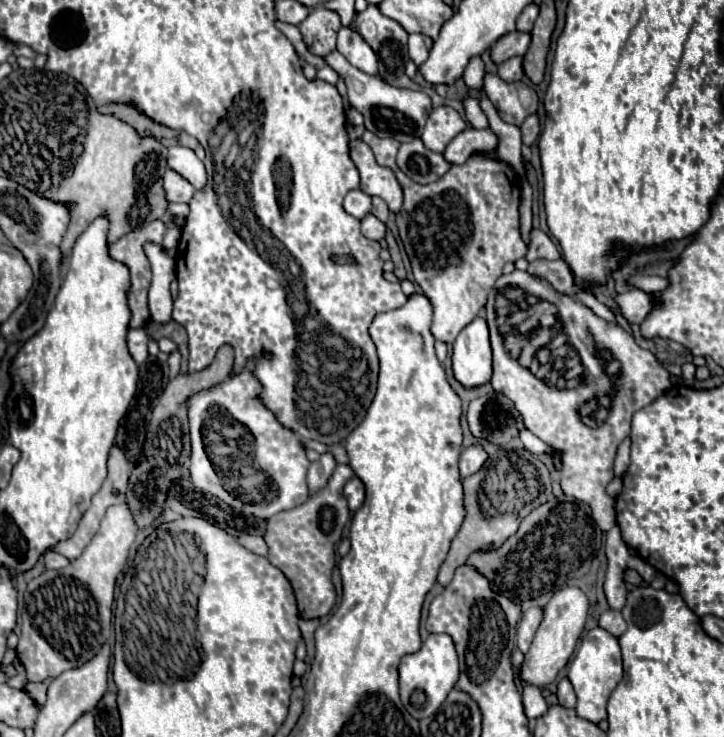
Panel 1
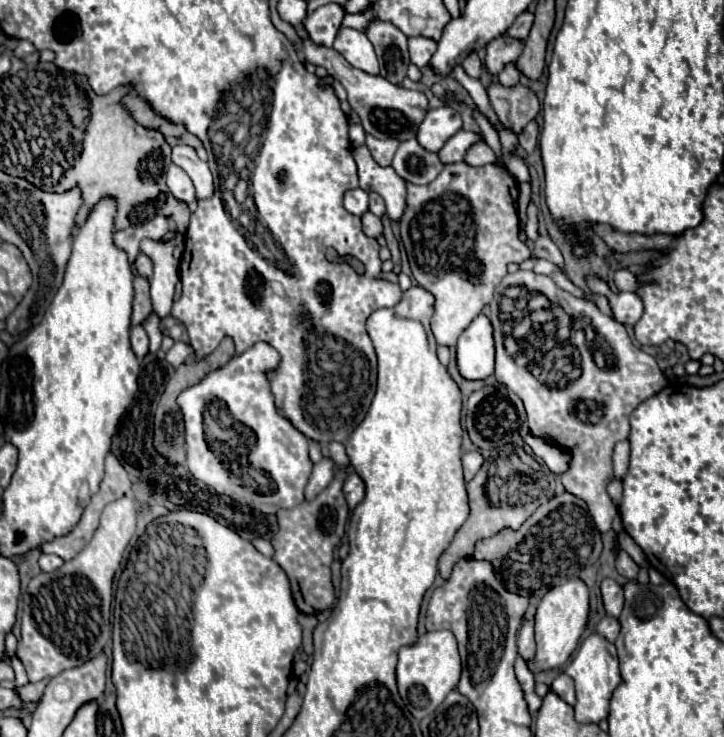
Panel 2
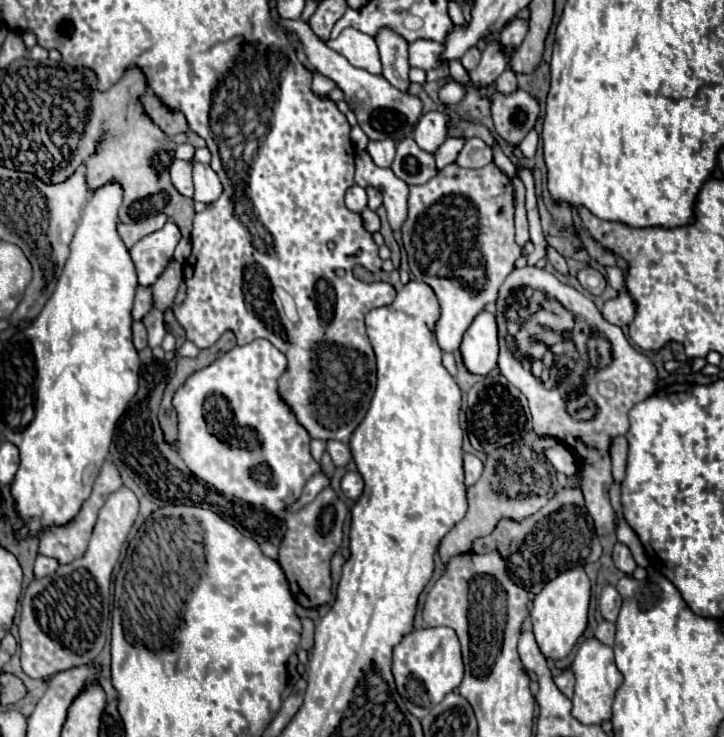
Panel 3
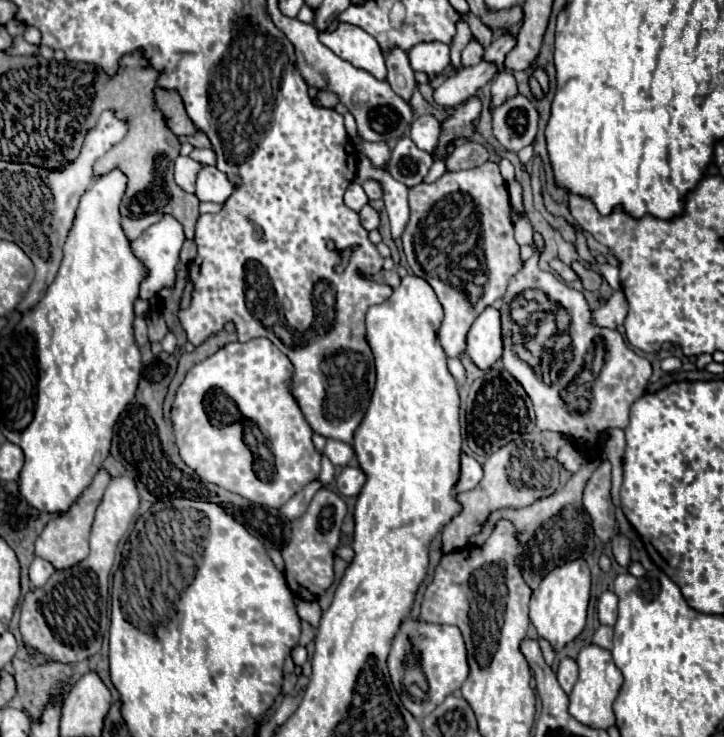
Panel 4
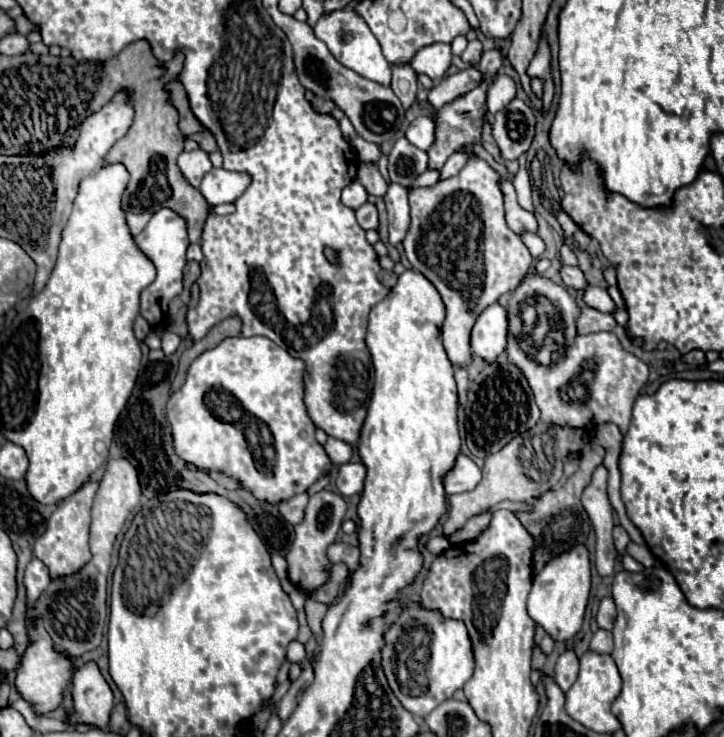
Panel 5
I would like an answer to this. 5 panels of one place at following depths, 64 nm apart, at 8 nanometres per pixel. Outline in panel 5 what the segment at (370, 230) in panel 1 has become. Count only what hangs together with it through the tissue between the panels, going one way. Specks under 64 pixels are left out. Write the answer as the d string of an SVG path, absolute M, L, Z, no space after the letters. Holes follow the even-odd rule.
M366 202L364 206L360 206L356 210L356 218L358 218L358 224L364 228L364 230L372 230L372 228L378 228L378 212L376 212L376 206Z

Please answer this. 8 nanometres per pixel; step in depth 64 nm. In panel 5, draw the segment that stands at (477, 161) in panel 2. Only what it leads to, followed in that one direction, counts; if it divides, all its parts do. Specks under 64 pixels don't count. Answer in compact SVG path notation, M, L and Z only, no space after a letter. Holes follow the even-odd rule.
M458 150L458 152L454 152L454 154L446 160L446 164L442 166L442 170L440 170L440 178L456 176L456 172L460 172L460 170L466 166L468 156L470 156L470 152L466 152L466 150Z

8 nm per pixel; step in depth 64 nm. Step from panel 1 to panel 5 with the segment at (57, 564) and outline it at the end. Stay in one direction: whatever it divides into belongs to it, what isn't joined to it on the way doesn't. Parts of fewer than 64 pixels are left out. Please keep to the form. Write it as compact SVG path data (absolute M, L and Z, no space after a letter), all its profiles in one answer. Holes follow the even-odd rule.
M32 558L30 564L26 566L26 574L24 574L24 584L26 584L26 592L28 592L28 604L36 602L36 596L40 596L40 592L44 592L48 582L50 582L48 566L42 560Z

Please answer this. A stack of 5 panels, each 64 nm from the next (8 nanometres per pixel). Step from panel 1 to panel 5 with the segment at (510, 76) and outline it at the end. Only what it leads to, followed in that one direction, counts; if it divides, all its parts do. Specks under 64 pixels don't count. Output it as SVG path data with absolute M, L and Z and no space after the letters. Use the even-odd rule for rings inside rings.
M496 76L494 82L488 88L488 100L486 100L486 108L490 114L496 114L500 108L504 108L512 98L516 96L516 84L510 76Z

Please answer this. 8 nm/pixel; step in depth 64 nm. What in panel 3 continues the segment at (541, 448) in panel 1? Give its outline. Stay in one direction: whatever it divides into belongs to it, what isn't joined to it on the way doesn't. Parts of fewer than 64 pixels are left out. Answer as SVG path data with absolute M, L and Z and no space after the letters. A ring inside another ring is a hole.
M556 444L552 448L544 448L546 460L556 468L556 472L562 472L566 476L572 476L576 472L576 456L572 456L572 450L564 444Z

